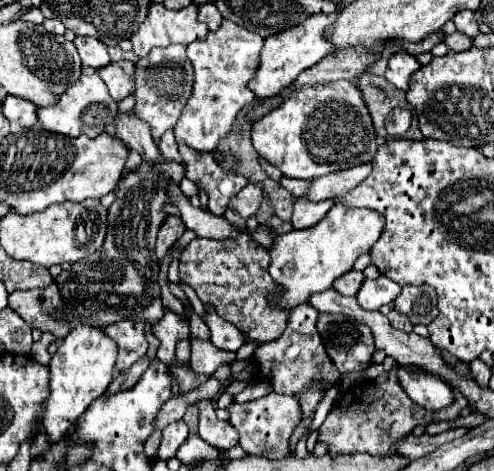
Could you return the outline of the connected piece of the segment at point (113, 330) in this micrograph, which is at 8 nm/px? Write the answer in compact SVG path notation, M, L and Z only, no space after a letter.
M118 321L104 327L104 333L118 343L118 361L116 369L128 369L132 363L142 359L148 351L148 341L144 335L144 321Z

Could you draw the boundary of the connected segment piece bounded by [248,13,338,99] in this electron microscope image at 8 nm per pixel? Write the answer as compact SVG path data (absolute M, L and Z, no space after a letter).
M314 13L304 19L304 23L298 23L296 27L290 27L288 31L280 31L280 35L270 35L264 39L264 49L260 51L260 67L256 73L256 79L250 81L250 89L260 99L270 99L272 95L278 95L284 87L292 85L296 75L300 71L316 65L324 55L332 53L336 47L324 37L324 29L336 21L338 13Z

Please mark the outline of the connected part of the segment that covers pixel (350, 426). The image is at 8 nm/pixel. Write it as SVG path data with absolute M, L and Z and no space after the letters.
M394 365L392 371L386 371L368 385L366 399L360 399L356 393L352 393L352 389L340 395L340 399L332 405L324 425L318 429L318 443L326 443L330 455L398 455L396 443L404 439L404 435L412 433L416 425L452 421L464 407L468 407L468 399L462 395L462 391L458 387L452 387L452 391L456 391L456 403L452 403L452 407L444 407L444 411L424 411L424 407L412 403L412 399L408 399L408 395L400 391L400 379L396 379Z

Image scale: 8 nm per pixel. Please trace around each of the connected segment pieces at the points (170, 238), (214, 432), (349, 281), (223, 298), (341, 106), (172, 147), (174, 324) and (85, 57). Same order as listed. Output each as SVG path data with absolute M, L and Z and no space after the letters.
M168 215L168 219L164 219L164 223L160 225L160 231L158 231L158 239L156 239L156 255L158 259L162 259L168 249L174 245L174 241L186 231L184 223L180 217L176 215Z
M208 399L198 403L200 409L200 431L198 435L216 449L230 449L238 443L238 431L228 423L216 417L216 411Z
M352 269L348 275L342 275L340 279L336 279L334 289L338 293L342 293L342 295L356 295L358 289L360 289L360 285L362 285L362 279L364 279L364 275L360 271Z
M246 235L224 241L200 237L190 241L180 255L180 281L190 285L198 299L210 305L222 319L240 327L248 335L248 341L274 341L286 329L288 311L268 307L268 291L274 287L268 275L268 253L256 247Z
M352 81L318 83L316 87L300 87L300 91L284 91L284 103L270 111L264 119L252 125L252 145L260 157L270 165L278 167L284 177L294 179L316 179L320 175L350 169L374 159L376 153L376 131L372 127L370 111L360 95L360 87Z
M166 131L166 133L162 135L158 149L160 149L160 153L162 153L164 159L180 159L180 163L184 163L182 155L178 153L178 145L176 145L176 141L174 141L174 131Z
M170 311L170 313L164 315L162 321L152 325L152 333L160 341L160 347L158 347L158 353L156 353L158 359L166 365L176 365L174 347L176 347L176 341L190 337L188 321L182 319L178 313Z
M76 37L74 45L80 53L84 67L98 69L98 67L104 67L104 65L110 63L110 55L108 55L108 49L106 49L104 43L100 43L92 37Z

